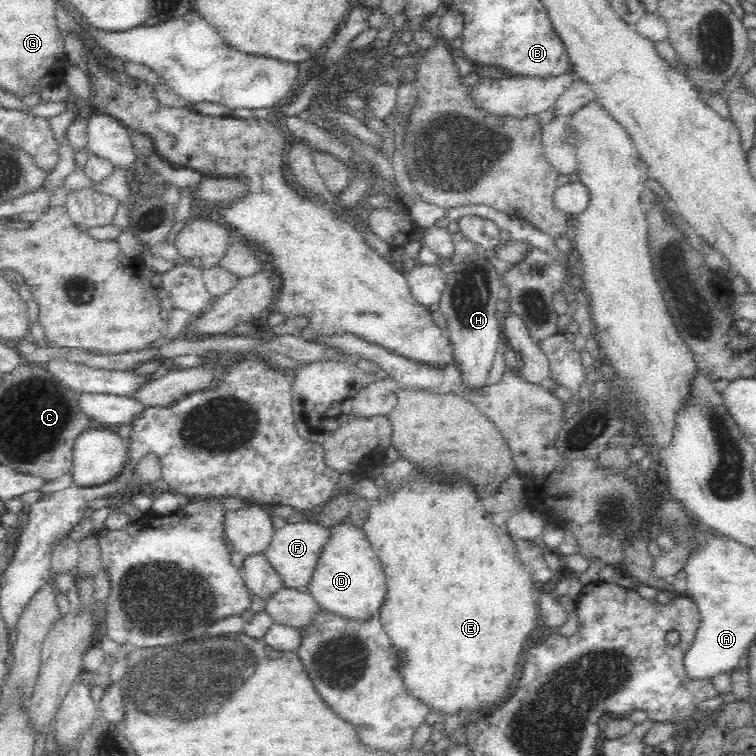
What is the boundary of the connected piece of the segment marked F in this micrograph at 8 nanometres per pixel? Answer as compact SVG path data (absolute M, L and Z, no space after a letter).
M312 520L288 522L276 530L269 550L266 550L264 556L274 570L279 572L287 588L307 587L312 581L318 560L329 544L331 535L330 527L320 526Z

